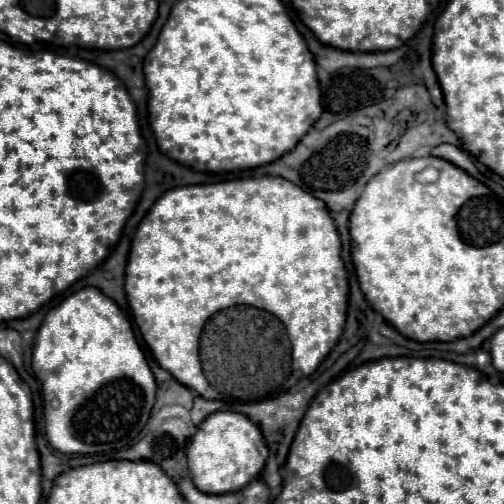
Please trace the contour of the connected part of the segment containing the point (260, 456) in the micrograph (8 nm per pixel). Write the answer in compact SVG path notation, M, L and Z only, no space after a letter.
M232 411L208 415L186 447L188 470L202 493L230 493L246 487L264 469L269 451L259 427L248 417Z

